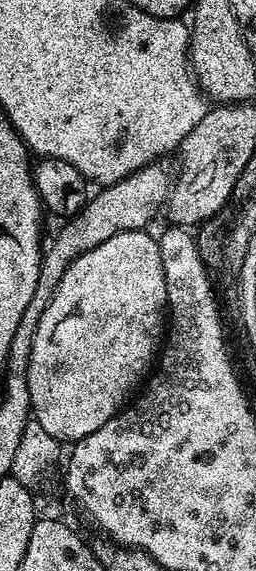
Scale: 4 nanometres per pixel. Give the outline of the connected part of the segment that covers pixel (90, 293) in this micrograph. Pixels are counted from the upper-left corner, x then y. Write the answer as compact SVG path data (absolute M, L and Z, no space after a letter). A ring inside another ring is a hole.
M126 230L101 244L97 244L97 248L77 256L77 260L73 260L73 264L69 264L57 292L53 292L53 300L49 300L49 308L45 308L45 316L41 316L41 324L37 324L37 336L33 336L31 360L27 369L31 412L33 418L39 421L46 432L49 432L50 436L53 436L60 444L80 442L82 438L89 436L89 432L97 432L97 428L101 428L101 424L105 424L110 418L120 413L128 399L136 393L135 385L139 381L141 381L140 383L144 381L143 370L148 369L147 371L150 371L160 353L161 343L165 338L167 289L165 288L165 272L161 268L159 243L154 237L150 238L149 235L147 230Z

